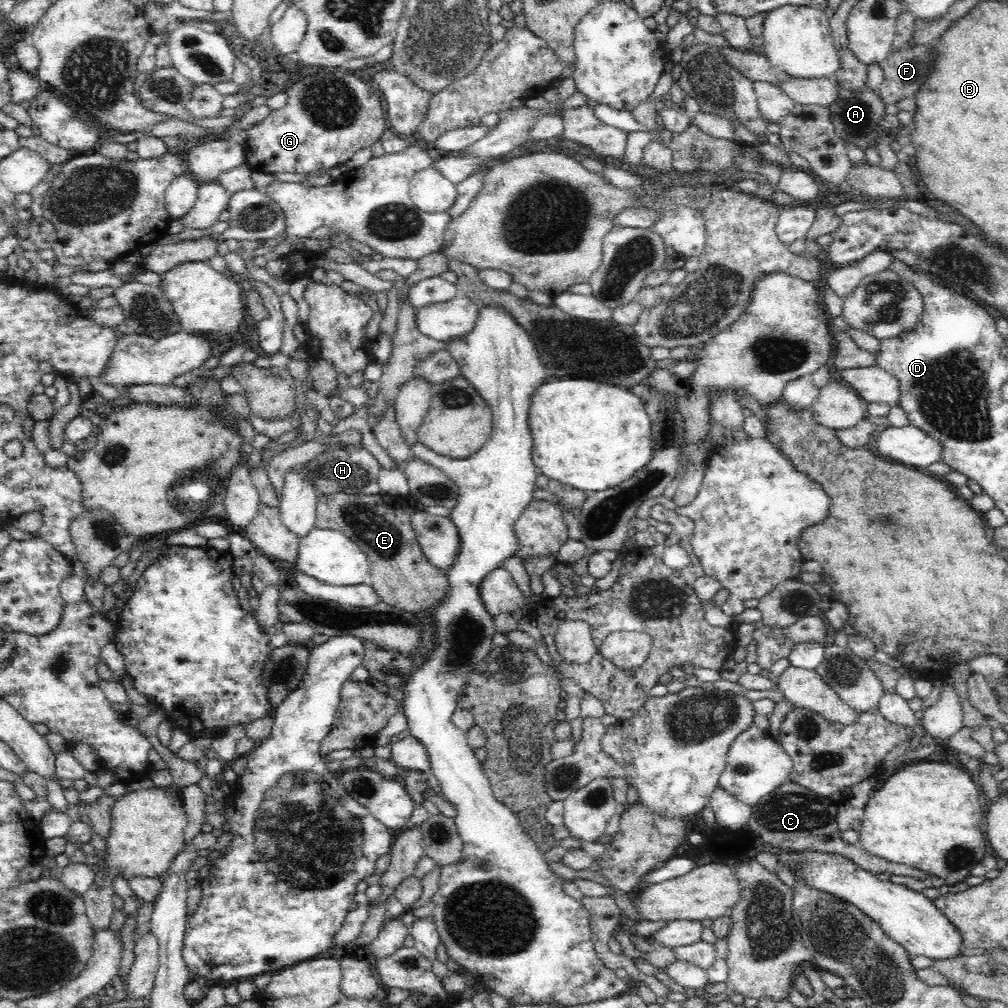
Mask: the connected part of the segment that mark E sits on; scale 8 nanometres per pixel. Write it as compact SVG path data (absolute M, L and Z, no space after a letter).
M323 495L317 500L316 528L329 528L344 534L353 540L365 552L369 562L369 576L371 586L382 598L383 603L392 605L405 612L424 612L430 606L436 606L446 594L445 570L432 566L425 559L420 543L416 540L411 525L411 516L415 511L410 505L408 497L391 498L389 495Z

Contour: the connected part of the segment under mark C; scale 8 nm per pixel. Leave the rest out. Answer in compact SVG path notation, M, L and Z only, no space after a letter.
M785 780L774 792L763 796L758 803L751 807L751 816L743 827L756 834L758 843L764 843L764 845L788 851L788 853L816 851L838 854L874 875L886 872L886 874L891 874L893 879L917 878L924 883L926 888L939 889L940 886L944 886L945 882L939 876L928 874L905 864L884 860L864 852L858 844L852 845L844 842L842 831L836 822L837 805L837 802L828 797L816 794L813 790L801 787L791 780Z

